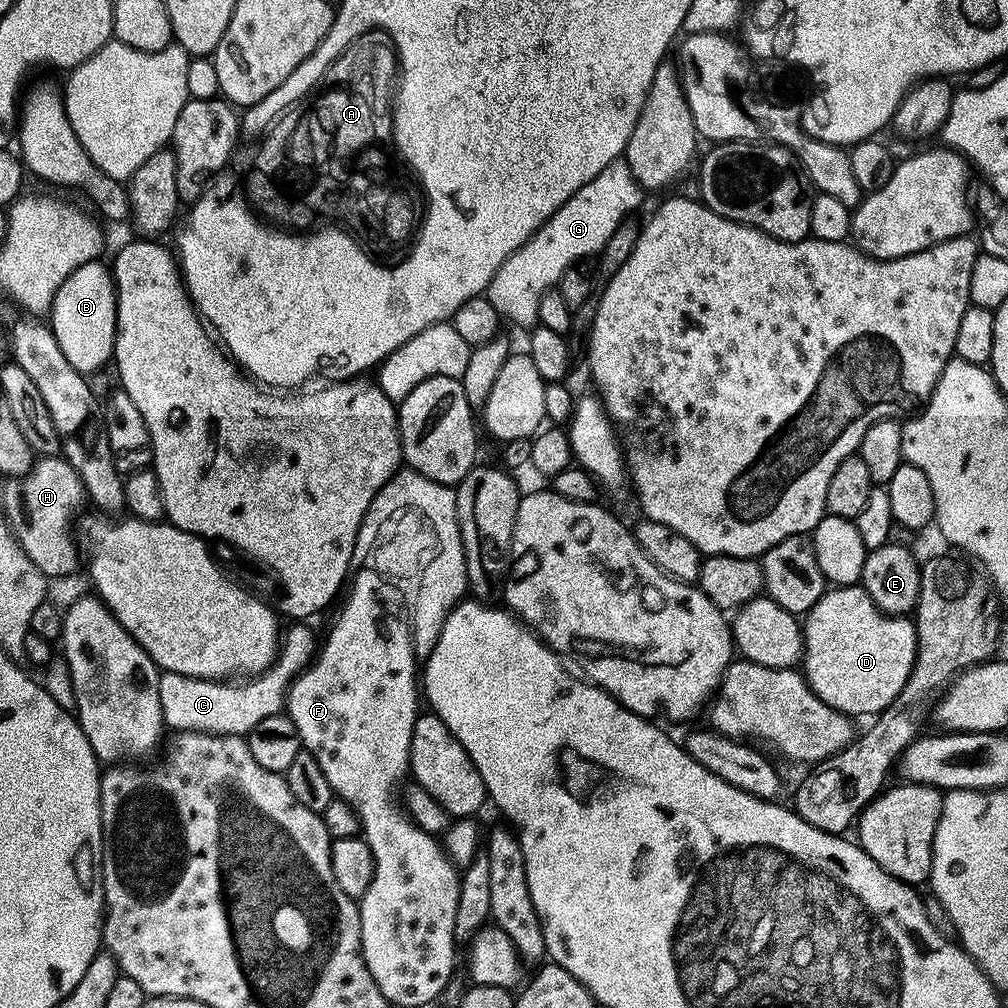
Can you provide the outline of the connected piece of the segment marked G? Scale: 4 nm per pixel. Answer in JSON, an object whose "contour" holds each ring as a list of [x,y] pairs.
{"contour":[[[621,158],[606,166],[598,178],[586,182],[574,198],[567,200],[517,252],[502,262],[488,284],[488,300],[505,321],[535,325],[540,320],[540,303],[548,288],[559,285],[567,268],[579,265],[587,256],[599,254],[619,224],[636,212],[644,196],[645,189],[634,178],[627,160]]]}

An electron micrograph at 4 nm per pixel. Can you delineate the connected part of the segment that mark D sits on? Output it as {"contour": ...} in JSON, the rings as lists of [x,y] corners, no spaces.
{"contour":[[[862,586],[829,587],[803,617],[802,631],[804,679],[826,706],[851,718],[889,708],[916,663],[915,623],[882,612]]]}

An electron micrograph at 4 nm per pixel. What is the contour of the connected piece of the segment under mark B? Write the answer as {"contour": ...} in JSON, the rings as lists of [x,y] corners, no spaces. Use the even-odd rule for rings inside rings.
{"contour":[[[100,260],[78,266],[62,286],[52,303],[50,327],[58,346],[74,370],[91,374],[111,361],[116,347],[116,282],[111,267]]]}

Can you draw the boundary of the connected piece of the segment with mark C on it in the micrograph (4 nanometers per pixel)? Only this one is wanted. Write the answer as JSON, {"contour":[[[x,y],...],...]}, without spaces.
{"contour":[[[296,622],[292,629],[283,633],[280,641],[280,646],[276,654],[276,660],[270,665],[264,672],[261,672],[259,676],[255,678],[245,679],[243,682],[221,682],[218,680],[199,680],[193,676],[183,676],[182,674],[174,674],[173,672],[164,672],[160,678],[160,685],[158,686],[158,698],[162,702],[162,714],[164,715],[165,725],[169,729],[176,732],[208,732],[211,736],[243,736],[247,737],[248,733],[254,730],[254,726],[258,726],[258,722],[262,722],[262,718],[270,718],[271,716],[281,715],[282,709],[286,704],[286,697],[288,695],[288,687],[296,679],[297,675],[304,671],[305,667],[312,663],[317,651],[318,651],[318,636],[315,636],[310,629],[307,628],[307,623]]]}

